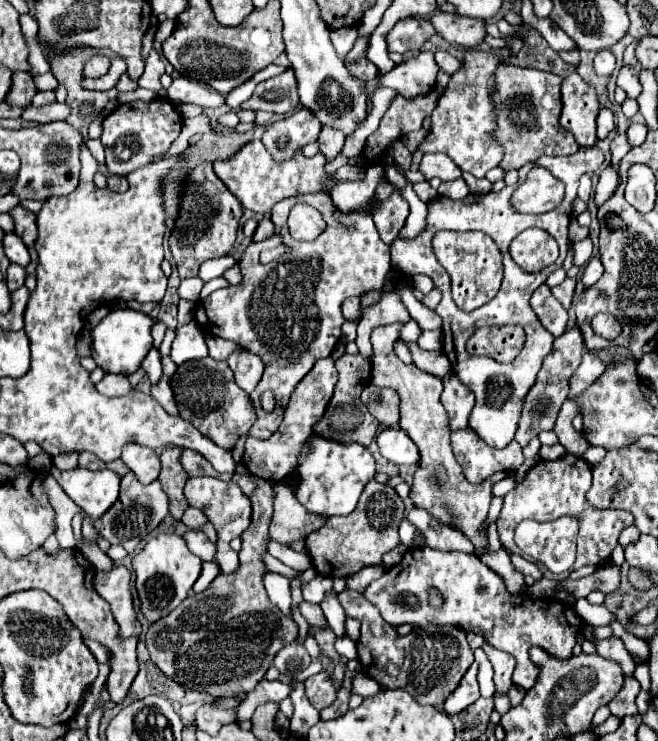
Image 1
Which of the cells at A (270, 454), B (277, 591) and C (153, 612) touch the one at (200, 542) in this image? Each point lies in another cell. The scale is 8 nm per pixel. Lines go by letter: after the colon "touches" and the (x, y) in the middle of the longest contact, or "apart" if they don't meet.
A: apart
B: apart
C: touches (191, 549)

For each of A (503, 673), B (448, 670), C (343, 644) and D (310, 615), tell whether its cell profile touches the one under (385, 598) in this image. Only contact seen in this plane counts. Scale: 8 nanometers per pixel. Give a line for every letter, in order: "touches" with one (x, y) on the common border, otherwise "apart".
A: touches (505, 652)
B: touches (378, 611)
C: apart
D: apart

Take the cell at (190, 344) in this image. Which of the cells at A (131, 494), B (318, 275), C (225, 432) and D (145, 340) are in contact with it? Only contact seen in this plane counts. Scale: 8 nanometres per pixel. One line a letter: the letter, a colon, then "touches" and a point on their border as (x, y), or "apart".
A: apart
B: touches (199, 326)
C: touches (192, 360)
D: apart

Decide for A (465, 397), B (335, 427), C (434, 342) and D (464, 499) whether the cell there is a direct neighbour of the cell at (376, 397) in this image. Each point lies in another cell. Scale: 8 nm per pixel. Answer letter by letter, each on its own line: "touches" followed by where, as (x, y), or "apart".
A: apart
B: touches (366, 406)
C: apart
D: touches (395, 392)

